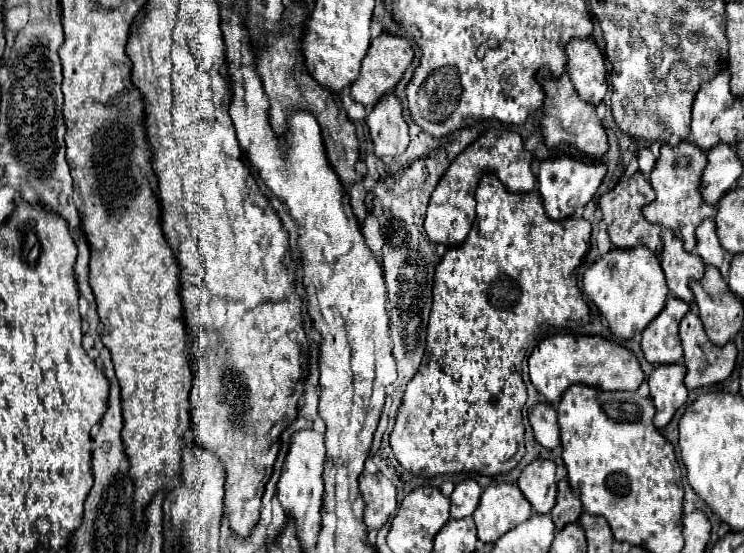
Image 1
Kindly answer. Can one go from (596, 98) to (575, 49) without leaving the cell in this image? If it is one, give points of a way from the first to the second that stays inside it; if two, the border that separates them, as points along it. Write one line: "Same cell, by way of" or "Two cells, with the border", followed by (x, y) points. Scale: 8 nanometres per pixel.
Same cell, by way of (597, 93), (585, 76)

